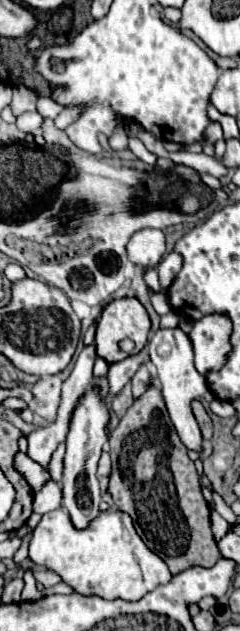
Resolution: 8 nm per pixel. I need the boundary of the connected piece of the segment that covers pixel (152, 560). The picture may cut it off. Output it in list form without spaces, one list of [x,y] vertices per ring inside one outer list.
[[[64,508],[44,514],[34,530],[28,558],[62,576],[78,594],[94,594],[100,598],[140,600],[160,584],[168,584],[172,574],[154,552],[146,548],[132,526],[132,518],[124,512],[100,512],[86,530],[76,530]]]

